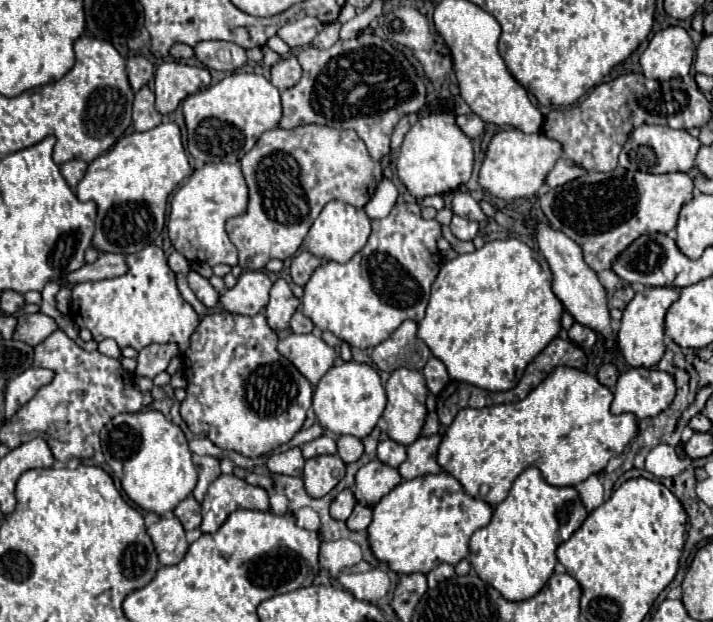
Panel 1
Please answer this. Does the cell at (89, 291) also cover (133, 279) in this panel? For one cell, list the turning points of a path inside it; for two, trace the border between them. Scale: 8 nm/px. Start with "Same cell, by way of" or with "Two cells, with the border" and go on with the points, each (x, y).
Same cell, by way of (109, 285)

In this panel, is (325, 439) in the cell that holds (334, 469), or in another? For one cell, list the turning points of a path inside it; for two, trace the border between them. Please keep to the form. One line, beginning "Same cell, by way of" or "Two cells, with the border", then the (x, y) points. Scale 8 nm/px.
Two cells, with the border (305, 460), (314, 458), (314, 456), (337, 454)

